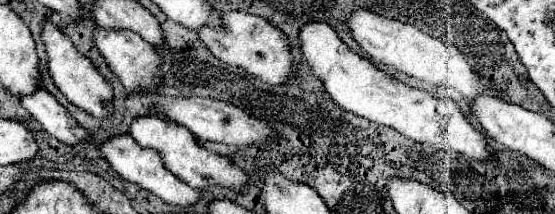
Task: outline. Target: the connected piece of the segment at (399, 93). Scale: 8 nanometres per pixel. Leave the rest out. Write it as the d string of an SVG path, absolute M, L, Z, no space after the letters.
M315 21L301 27L299 53L303 63L309 67L311 75L315 75L323 83L331 99L345 111L351 111L359 117L365 117L381 125L389 125L405 137L433 145L435 149L471 153L477 161L489 159L489 149L485 147L483 135L467 123L465 115L461 113L455 101L449 99L443 103L427 91L407 87L395 77L383 73L371 61L353 53L327 23Z

